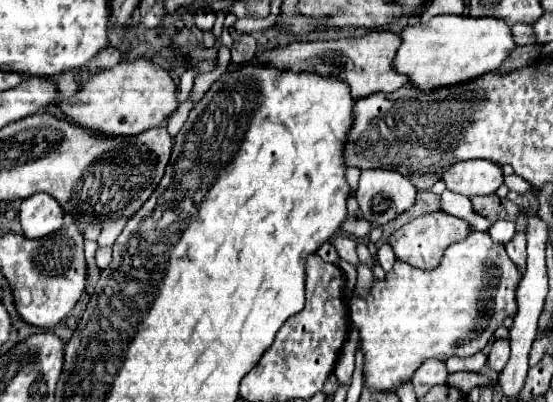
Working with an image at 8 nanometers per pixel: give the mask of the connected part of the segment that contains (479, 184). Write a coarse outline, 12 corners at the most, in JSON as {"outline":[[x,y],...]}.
{"outline":[[473,159],[443,173],[449,191],[491,195],[503,185],[493,161]]}

